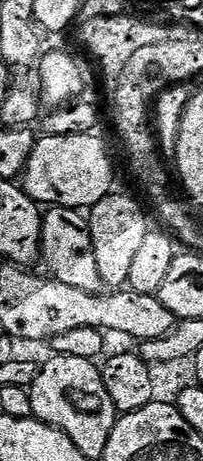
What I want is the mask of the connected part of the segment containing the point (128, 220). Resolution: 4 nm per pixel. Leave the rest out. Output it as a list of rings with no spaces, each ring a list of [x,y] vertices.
[[[114,191],[99,199],[99,203],[95,203],[93,208],[88,210],[91,243],[95,243],[99,277],[110,290],[121,291],[128,286],[134,258],[143,244],[143,239],[147,239],[151,232],[151,225],[145,218],[146,206],[142,205],[131,194]]]

